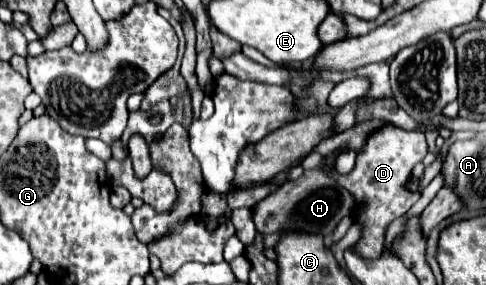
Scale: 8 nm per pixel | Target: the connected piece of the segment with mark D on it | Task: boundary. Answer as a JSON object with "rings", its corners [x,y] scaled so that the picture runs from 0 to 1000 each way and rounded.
{"rings":[[[802,435],[802,442],[790,442],[778,463],[761,470],[745,533],[733,554],[728,596],[716,618],[700,618],[691,596],[683,604],[687,625],[695,632],[695,646],[708,653],[733,695],[733,716],[749,723],[749,744],[737,758],[737,779],[749,793],[749,821],[745,821],[741,849],[733,856],[737,884],[745,898],[778,905],[786,884],[790,814],[794,814],[798,786],[807,772],[823,765],[827,751],[835,751],[840,730],[864,695],[860,674],[840,674],[831,660],[831,646],[844,625],[848,589],[860,568],[868,568],[877,540],[881,540],[881,512],[877,512],[872,470],[848,463],[848,456],[827,456],[827,449]]]}

